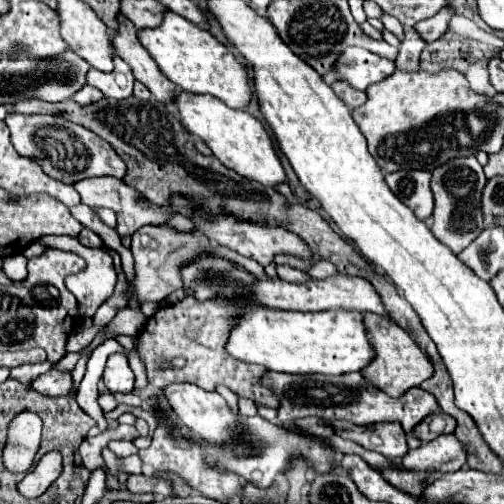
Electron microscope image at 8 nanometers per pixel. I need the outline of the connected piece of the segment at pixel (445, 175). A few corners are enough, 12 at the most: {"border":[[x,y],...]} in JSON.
{"border":[[476,157],[432,171],[434,237],[464,251],[482,231]]}

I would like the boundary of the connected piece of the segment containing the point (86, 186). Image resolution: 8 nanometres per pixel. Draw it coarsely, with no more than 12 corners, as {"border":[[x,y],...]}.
{"border":[[92,177],[74,187],[83,204],[109,208],[120,237],[170,219],[122,179]]}

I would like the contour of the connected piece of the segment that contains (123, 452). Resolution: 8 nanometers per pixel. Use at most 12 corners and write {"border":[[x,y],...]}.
{"border":[[110,441],[108,447],[118,457],[138,453],[130,441]]}

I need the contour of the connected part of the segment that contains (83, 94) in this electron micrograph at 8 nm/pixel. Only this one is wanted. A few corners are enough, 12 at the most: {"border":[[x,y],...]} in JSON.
{"border":[[84,85],[78,95],[72,97],[78,105],[96,103],[102,93],[96,87]]}

